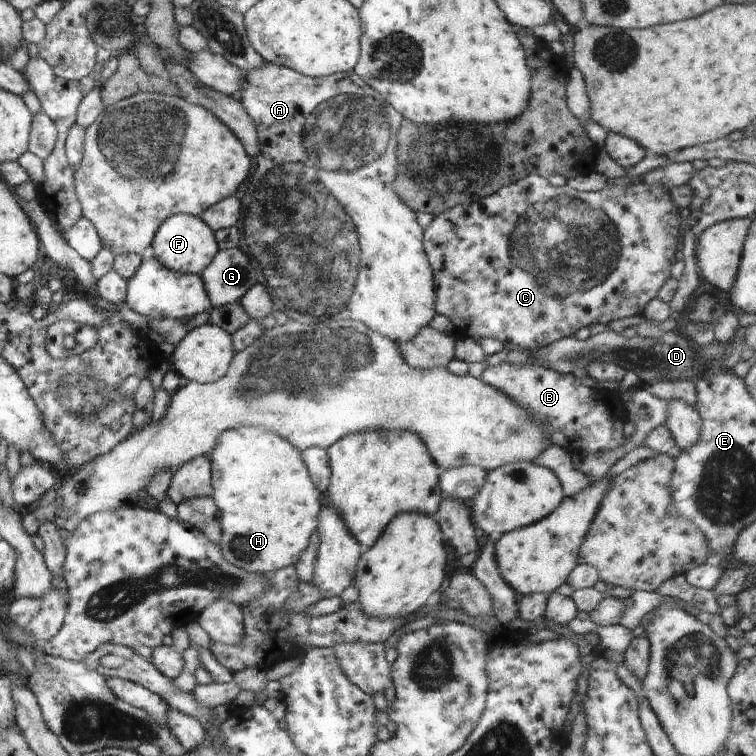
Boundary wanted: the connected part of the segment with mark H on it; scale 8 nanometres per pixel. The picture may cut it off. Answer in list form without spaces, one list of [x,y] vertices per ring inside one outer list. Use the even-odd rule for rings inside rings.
[[[240,427],[224,431],[209,461],[212,467],[212,498],[220,511],[224,560],[245,571],[265,575],[300,560],[310,536],[317,530],[322,493],[316,488],[303,461],[301,451],[276,433],[260,427]]]

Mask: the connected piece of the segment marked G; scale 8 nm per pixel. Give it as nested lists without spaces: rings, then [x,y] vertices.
[[[234,247],[220,249],[200,275],[212,307],[221,307],[239,301],[258,283],[256,273],[247,253]]]

